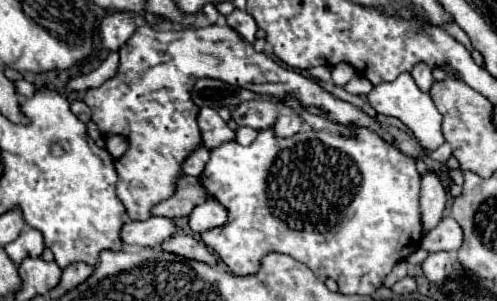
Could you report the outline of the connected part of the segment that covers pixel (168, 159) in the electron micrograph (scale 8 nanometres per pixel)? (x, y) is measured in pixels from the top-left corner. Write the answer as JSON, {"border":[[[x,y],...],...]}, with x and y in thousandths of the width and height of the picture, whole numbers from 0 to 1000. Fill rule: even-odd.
{"border":[[[286,80],[237,166],[237,179],[241,213],[233,252],[197,292],[173,299],[165,339],[181,352],[185,405],[197,419],[209,458],[249,445],[262,465],[254,512],[229,532],[237,571],[233,645],[262,731],[298,731],[302,698],[350,645],[354,591],[366,585],[362,545],[386,498],[406,485],[396,412],[400,359],[382,319],[390,272],[402,259],[451,266],[467,286],[483,286],[531,319],[547,312],[559,332],[575,312],[588,312],[608,352],[640,352],[656,365],[660,399],[676,412],[736,419],[761,439],[777,472],[789,472],[789,452],[757,392],[744,392],[716,352],[672,326],[628,259],[616,259],[592,233],[575,233],[535,179],[515,173],[507,146],[491,140],[459,80],[410,93],[378,86],[358,100],[314,100]]]}

